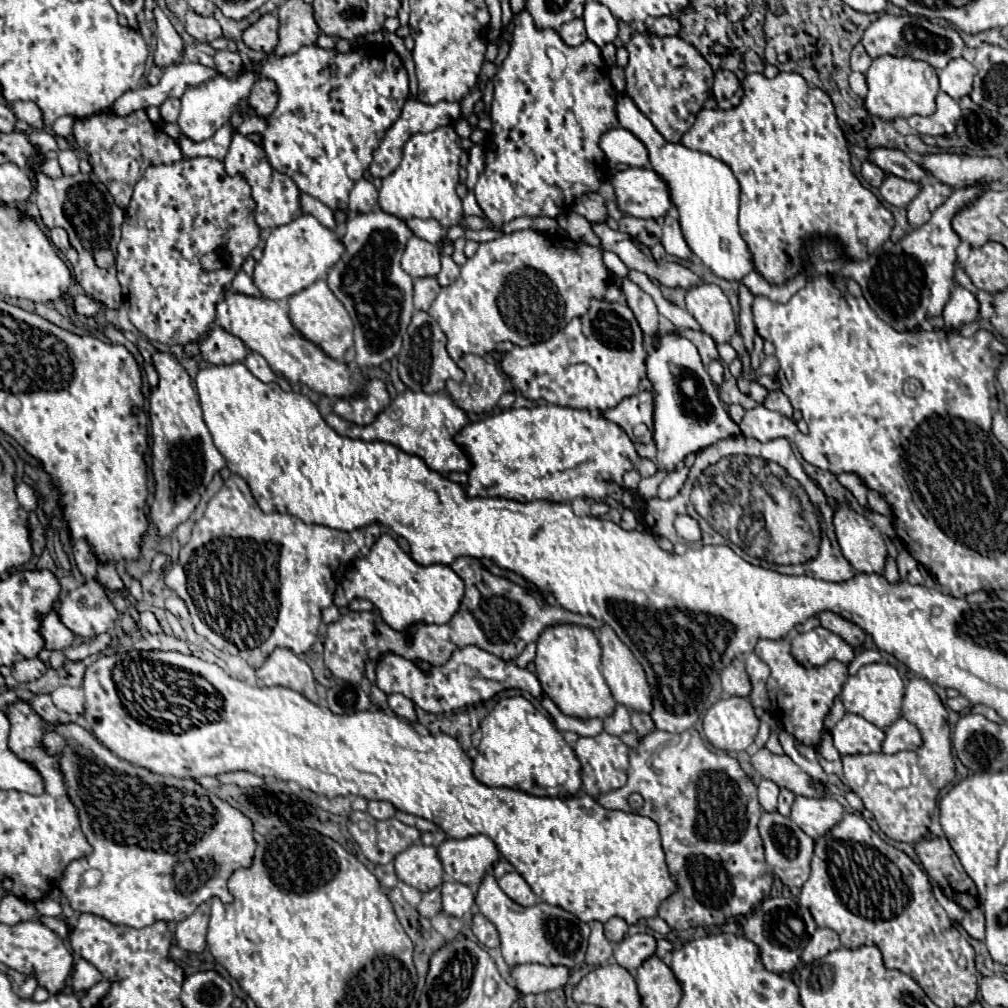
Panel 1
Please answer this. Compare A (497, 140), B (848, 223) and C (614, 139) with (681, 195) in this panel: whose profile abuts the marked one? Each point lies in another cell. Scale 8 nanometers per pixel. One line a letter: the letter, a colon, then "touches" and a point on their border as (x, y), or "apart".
A: touches (616, 111)
B: touches (739, 195)
C: touches (640, 140)

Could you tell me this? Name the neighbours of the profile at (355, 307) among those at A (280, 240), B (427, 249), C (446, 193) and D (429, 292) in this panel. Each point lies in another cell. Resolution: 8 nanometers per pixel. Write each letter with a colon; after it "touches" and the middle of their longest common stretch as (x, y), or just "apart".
A: touches (339, 256)
B: touches (401, 258)
C: touches (391, 213)
D: touches (412, 295)

